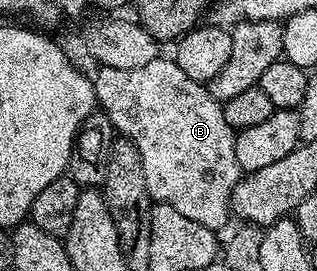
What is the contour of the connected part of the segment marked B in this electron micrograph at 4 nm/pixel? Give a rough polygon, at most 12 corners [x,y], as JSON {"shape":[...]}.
{"shape":[[175,58],[92,79],[156,203],[219,232],[242,178]]}

